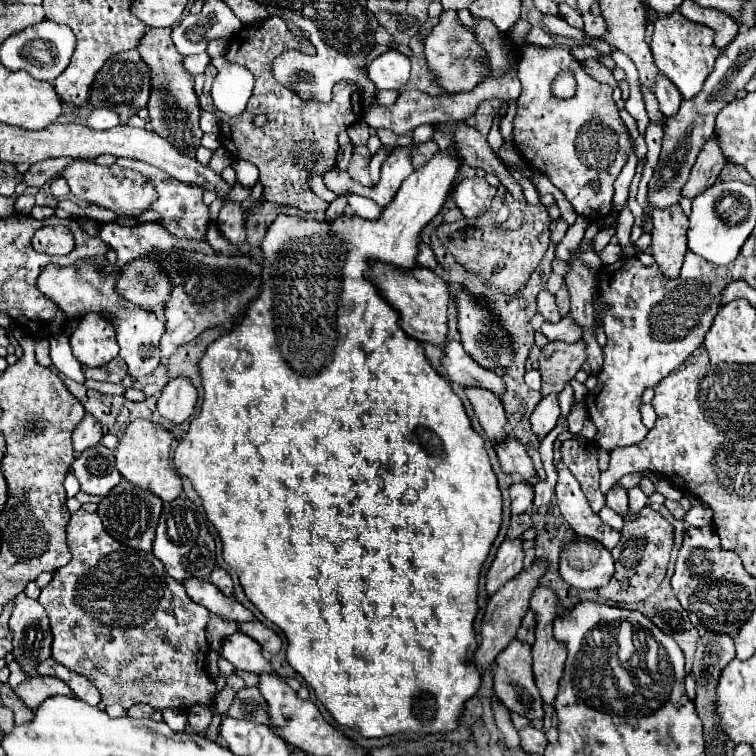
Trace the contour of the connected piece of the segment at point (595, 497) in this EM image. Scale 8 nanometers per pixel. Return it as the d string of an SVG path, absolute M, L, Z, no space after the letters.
M578 437L578 439L562 441L560 453L562 453L562 461L566 463L566 467L580 481L582 491L590 501L590 507L598 513L604 507L604 495L598 487L600 469L596 463L596 449L598 447L594 441Z

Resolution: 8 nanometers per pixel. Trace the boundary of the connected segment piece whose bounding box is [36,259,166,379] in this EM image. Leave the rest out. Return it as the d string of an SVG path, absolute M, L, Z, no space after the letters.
M86 259L72 263L68 267L50 263L48 267L42 269L42 275L38 275L36 287L46 299L58 305L58 309L66 315L68 321L78 319L86 313L106 313L118 337L120 359L126 363L128 373L134 379L140 379L144 375L150 375L160 365L160 337L166 331L166 327L156 313L140 309L116 293L118 275L120 275L120 265L110 263L108 259L104 259L100 267Z

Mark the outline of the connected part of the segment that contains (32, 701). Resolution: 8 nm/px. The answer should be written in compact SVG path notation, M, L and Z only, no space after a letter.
M36 675L34 679L26 679L14 691L30 709L36 709L48 697L72 695L70 687L64 681L56 677L40 677L40 675Z

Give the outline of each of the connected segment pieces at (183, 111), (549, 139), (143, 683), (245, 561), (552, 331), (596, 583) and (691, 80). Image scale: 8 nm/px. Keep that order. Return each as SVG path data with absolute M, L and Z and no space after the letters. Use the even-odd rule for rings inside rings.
M170 27L166 29L146 29L146 35L142 35L142 43L136 47L142 53L142 59L150 67L150 99L148 99L148 115L152 121L154 133L168 139L172 145L176 145L182 153L194 157L196 149L200 145L202 129L198 125L200 121L200 105L198 97L194 93L194 79L182 65L182 55L176 51L172 39L170 39Z
M562 43L550 47L522 45L518 79L522 83L522 95L514 117L516 149L534 169L542 171L552 185L566 195L576 213L590 221L604 219L612 209L612 185L630 153L630 135L618 115L612 99L612 87L586 75L580 61L570 53L570 47ZM562 69L572 71L578 83L576 95L566 101L556 99L550 89L554 77ZM590 181L598 181L598 189L592 189Z
M78 509L68 525L68 545L72 559L68 565L54 571L54 579L38 597L50 617L54 633L52 657L64 667L86 675L102 693L104 705L122 705L130 709L136 703L146 703L154 709L188 709L192 705L212 705L216 685L204 671L204 655L208 655L206 623L210 613L194 603L182 583L170 579L162 561L150 551L138 551L112 539L100 517Z
M436 151L424 167L402 181L394 201L376 221L362 217L346 219L342 215L334 223L318 223L292 215L278 215L262 241L262 295L248 305L242 321L230 333L216 339L204 353L200 361L204 383L202 409L198 417L192 419L188 435L174 451L178 473L192 481L208 519L222 539L224 561L236 571L246 597L268 621L284 631L288 639L286 659L290 667L304 677L318 701L340 725L356 729L362 737L454 731L466 701L480 687L480 673L476 667L470 667L472 653L478 647L472 623L478 613L478 575L502 523L502 495L484 441L472 429L460 397L450 389L448 381L432 369L422 345L402 333L398 327L398 313L380 297L378 289L364 279L366 261L370 259L394 263L402 269L414 265L418 235L442 209L460 165L462 159L456 151Z
M564 317L558 323L546 321L542 325L542 333L550 341L566 341L566 343L574 343L574 341L578 341L578 337L582 337L582 329L578 327L578 323L574 323L572 317Z
M576 539L560 551L560 575L576 589L600 589L614 575L614 561L598 541Z
M680 11L664 15L654 23L650 49L660 73L678 87L684 99L690 99L702 91L706 77L714 69L714 61L720 55L720 51L714 47L714 31L710 27L688 21Z

